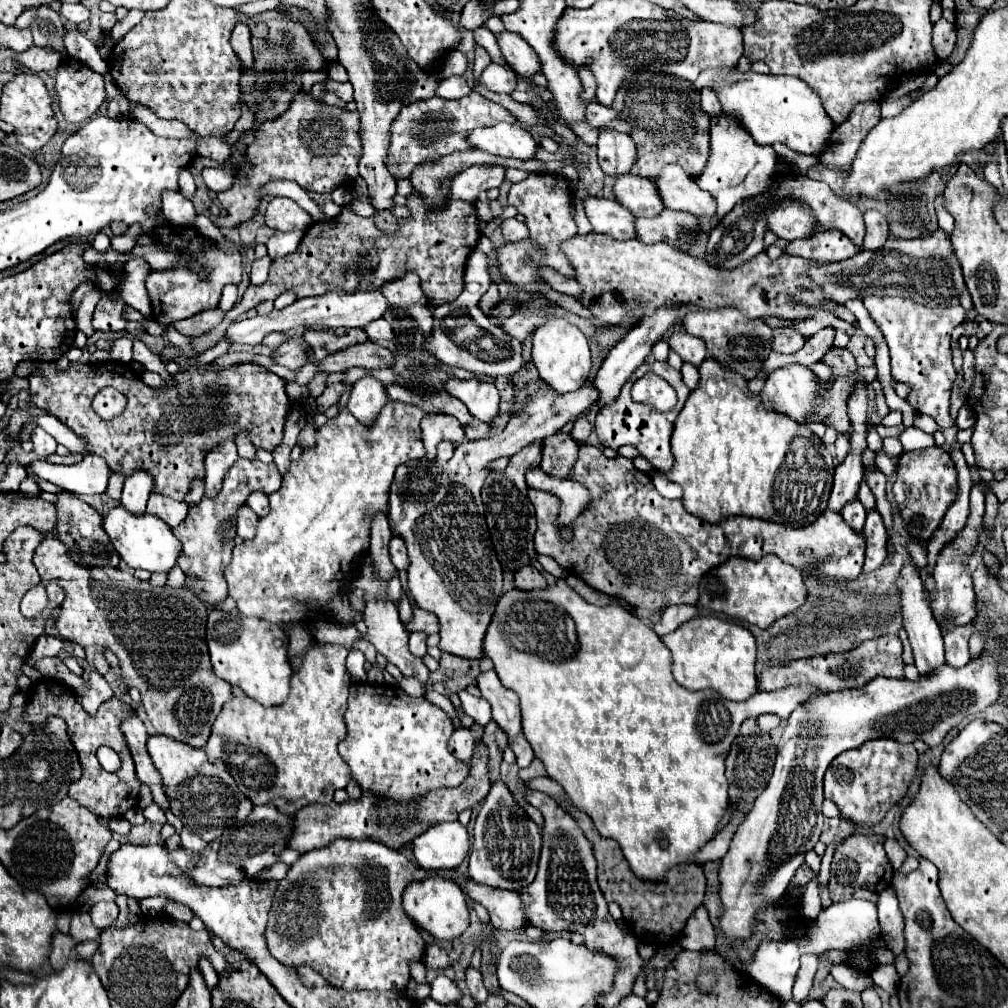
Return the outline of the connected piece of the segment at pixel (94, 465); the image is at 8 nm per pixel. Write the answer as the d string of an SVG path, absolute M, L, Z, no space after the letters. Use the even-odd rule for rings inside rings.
M93 453L75 465L51 465L47 461L35 461L29 465L29 471L39 479L51 481L75 495L101 495L111 475L103 457Z

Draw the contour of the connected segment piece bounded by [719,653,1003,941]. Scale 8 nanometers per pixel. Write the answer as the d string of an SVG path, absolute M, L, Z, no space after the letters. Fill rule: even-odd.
M983 653L965 667L955 669L945 663L939 673L920 676L917 681L877 677L859 689L819 693L789 715L777 745L773 777L753 803L751 813L737 827L731 847L721 859L719 895L725 909L721 929L727 941L751 937L755 913L761 905L783 897L791 877L805 863L805 853L819 841L823 827L823 775L829 763L843 751L879 737L891 737L901 743L923 739L929 747L939 745L967 715L981 713L999 699L1003 681L997 673L997 663L997 655ZM923 700L933 700L939 713L921 713Z

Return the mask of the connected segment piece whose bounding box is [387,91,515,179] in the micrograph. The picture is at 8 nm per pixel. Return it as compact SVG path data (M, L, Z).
M475 91L457 101L431 97L409 103L399 111L399 117L395 117L395 121L391 123L391 149L387 155L387 167L395 179L409 179L413 169L421 163L439 161L441 157L453 151L475 149L467 141L467 133L471 133L471 129L475 127L491 127L501 121L515 123L515 117L501 105L481 97Z

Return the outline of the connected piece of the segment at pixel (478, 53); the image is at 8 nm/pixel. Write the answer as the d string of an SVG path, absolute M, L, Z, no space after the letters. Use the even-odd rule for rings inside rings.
M475 44L474 52L475 58L473 64L473 74L475 82L477 82L483 70L489 65L489 63L491 63L491 58L487 51L485 51L485 49L483 49L480 45Z

